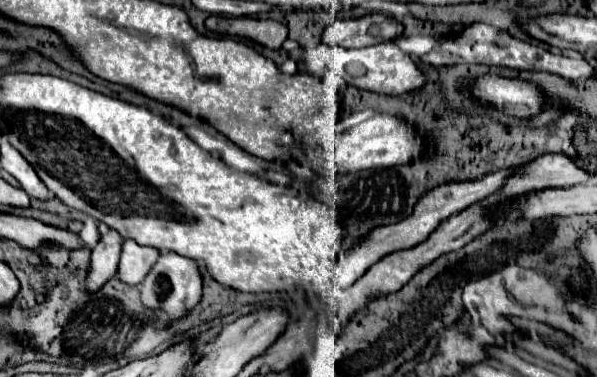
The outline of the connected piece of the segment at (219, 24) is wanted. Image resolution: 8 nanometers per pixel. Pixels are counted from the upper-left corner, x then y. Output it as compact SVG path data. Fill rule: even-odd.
M210 16L206 20L206 28L218 34L238 36L254 40L266 48L278 50L288 38L288 28L276 20L258 20L258 18L224 18Z

